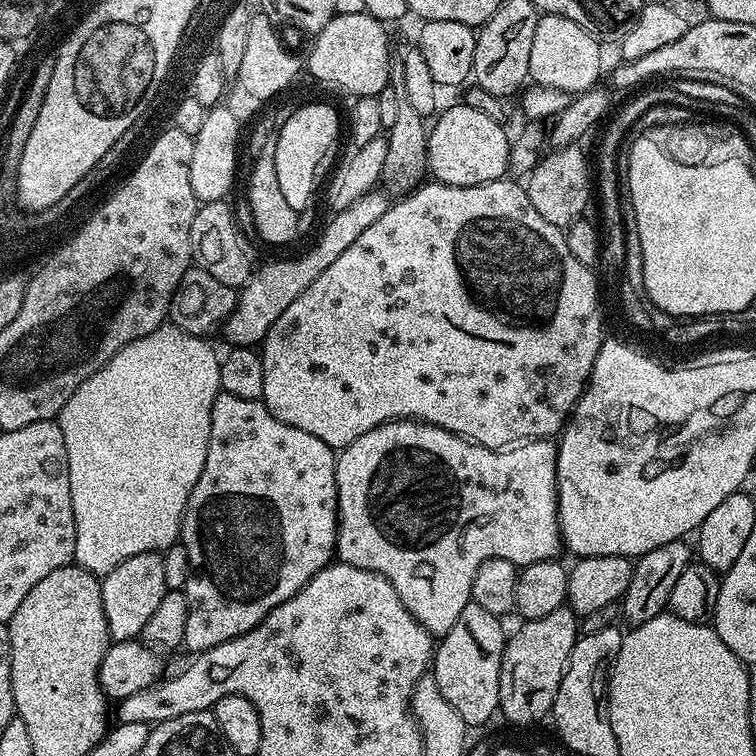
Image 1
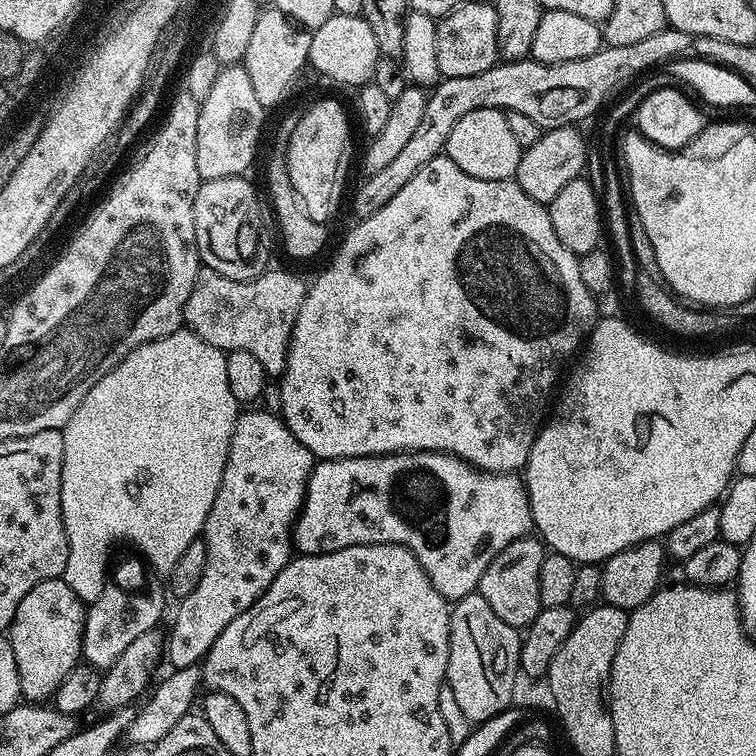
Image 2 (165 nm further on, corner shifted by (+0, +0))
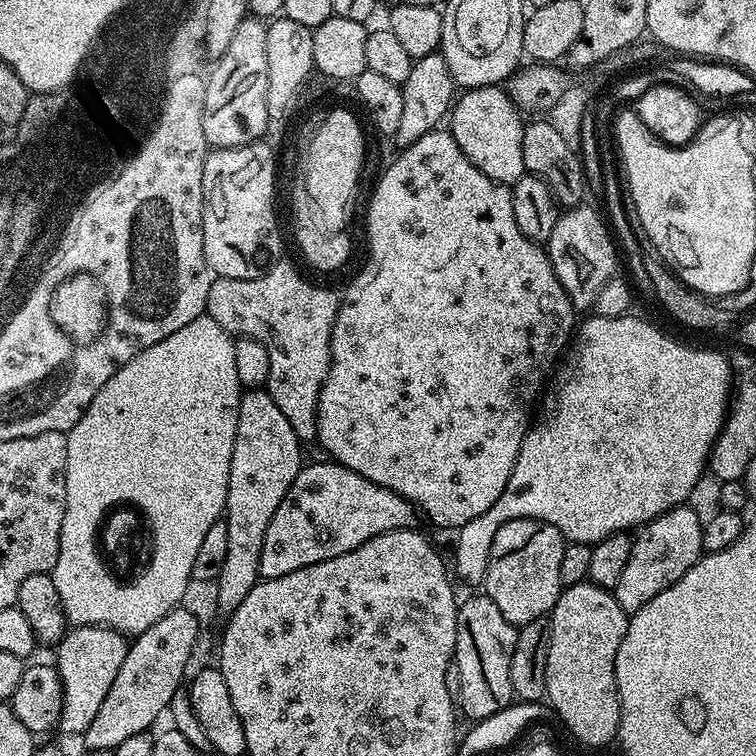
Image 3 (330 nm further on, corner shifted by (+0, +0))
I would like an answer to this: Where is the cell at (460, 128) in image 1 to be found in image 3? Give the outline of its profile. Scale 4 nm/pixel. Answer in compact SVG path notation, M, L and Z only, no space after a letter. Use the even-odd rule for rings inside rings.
M503 87L469 88L455 97L450 109L450 131L462 154L466 154L466 158L486 174L486 178L511 186L526 175L522 156L526 124L524 120L520 121L520 116L521 109Z

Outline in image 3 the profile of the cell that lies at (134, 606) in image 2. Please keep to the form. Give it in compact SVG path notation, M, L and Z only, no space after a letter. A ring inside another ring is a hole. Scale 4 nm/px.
M100 624L72 626L65 631L63 638L55 645L54 666L60 675L64 701L58 725L59 731L69 732L79 737L94 722L106 693L118 674L122 662L126 662L129 641L123 632L104 628Z

